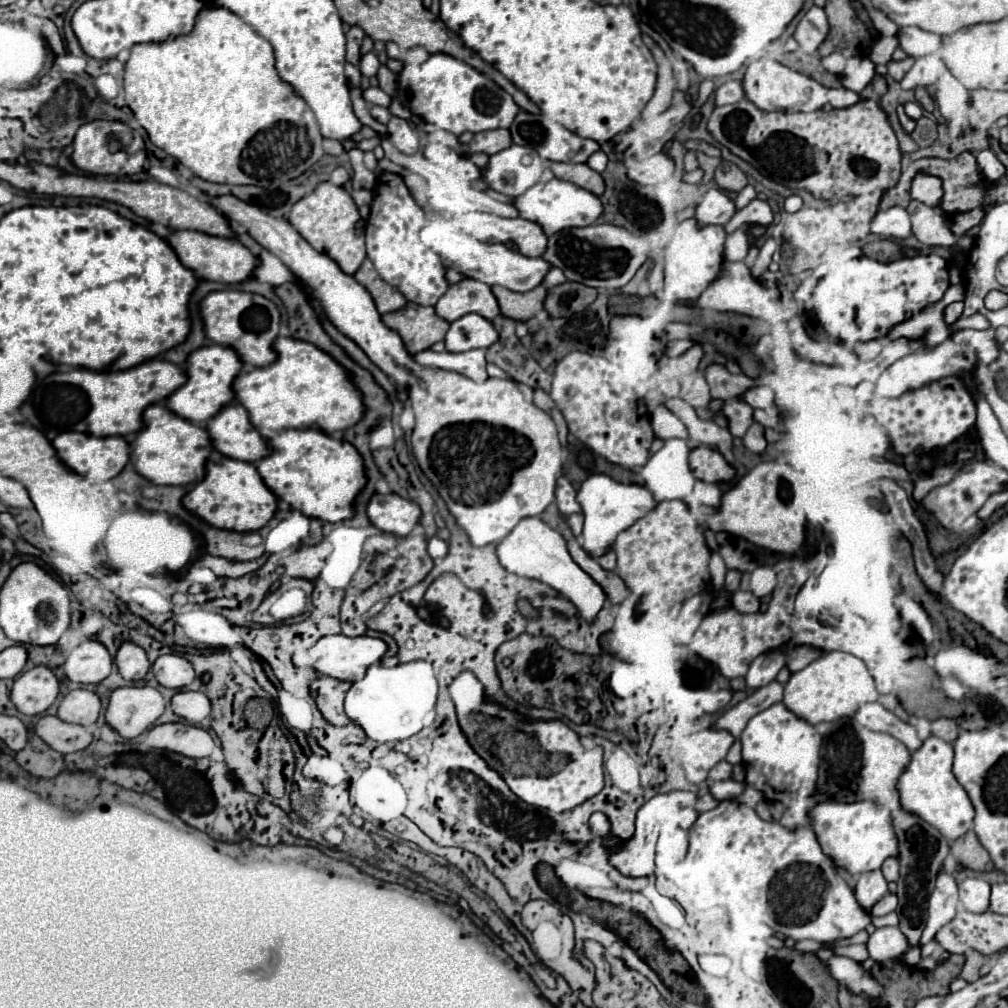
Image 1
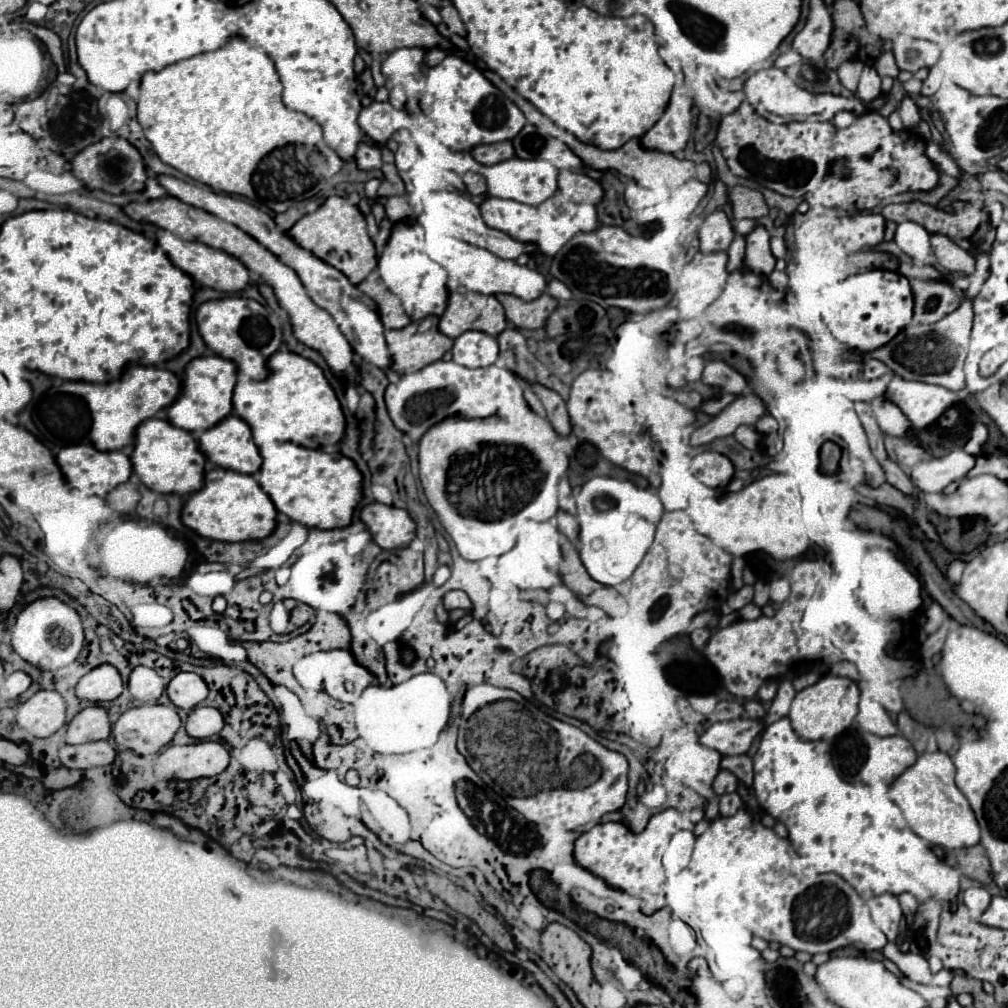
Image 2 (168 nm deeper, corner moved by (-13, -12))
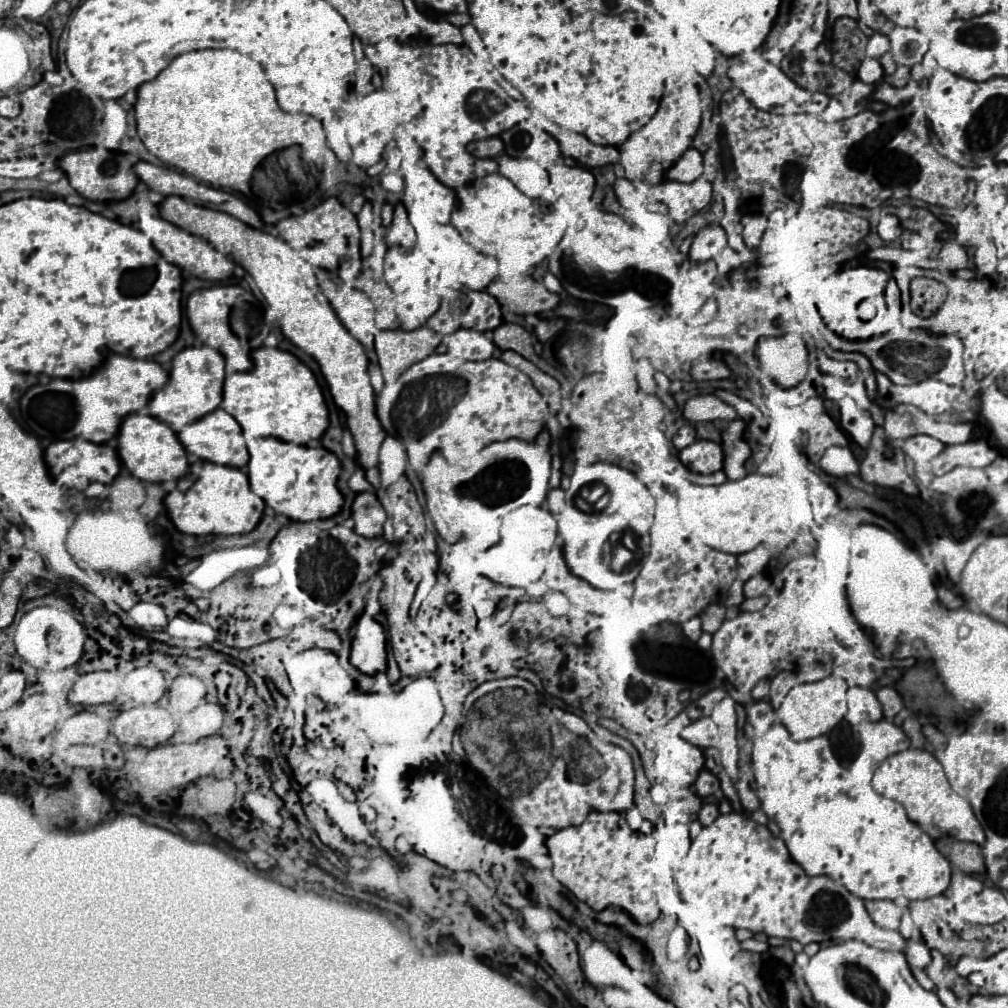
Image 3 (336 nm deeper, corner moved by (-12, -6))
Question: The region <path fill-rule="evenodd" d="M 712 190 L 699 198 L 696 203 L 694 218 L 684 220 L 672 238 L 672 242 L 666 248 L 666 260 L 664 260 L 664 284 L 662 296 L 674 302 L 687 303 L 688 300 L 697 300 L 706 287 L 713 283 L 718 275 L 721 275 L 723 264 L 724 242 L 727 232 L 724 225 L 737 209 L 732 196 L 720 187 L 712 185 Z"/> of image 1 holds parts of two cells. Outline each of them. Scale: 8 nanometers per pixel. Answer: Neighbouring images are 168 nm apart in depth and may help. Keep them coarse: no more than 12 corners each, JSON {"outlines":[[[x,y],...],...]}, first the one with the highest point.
{"outlines":[[[720,187],[699,198],[694,218],[698,227],[724,226],[737,209]],[[684,220],[666,248],[662,296],[697,300],[721,275],[727,232]]]}

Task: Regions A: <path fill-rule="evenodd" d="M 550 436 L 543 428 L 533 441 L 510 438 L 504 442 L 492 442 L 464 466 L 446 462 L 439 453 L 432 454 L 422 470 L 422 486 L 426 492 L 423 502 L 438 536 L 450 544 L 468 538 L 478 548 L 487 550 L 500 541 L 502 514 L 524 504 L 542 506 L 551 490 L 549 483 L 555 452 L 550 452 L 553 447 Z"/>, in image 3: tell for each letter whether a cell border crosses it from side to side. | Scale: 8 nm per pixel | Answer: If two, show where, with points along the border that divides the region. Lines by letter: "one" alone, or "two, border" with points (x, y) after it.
A: one

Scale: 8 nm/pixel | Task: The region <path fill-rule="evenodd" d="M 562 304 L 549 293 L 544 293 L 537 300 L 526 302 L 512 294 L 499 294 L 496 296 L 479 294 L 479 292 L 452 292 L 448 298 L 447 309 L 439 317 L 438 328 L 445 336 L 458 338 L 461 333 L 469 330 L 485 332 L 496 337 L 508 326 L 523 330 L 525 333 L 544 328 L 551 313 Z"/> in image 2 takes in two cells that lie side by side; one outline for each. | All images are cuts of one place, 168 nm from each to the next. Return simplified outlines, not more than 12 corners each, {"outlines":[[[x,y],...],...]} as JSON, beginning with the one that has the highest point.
{"outlines":[[[452,292],[438,328],[496,337],[509,326],[496,296]],[[549,293],[531,302],[496,297],[509,326],[525,333],[544,328],[562,304]]]}

